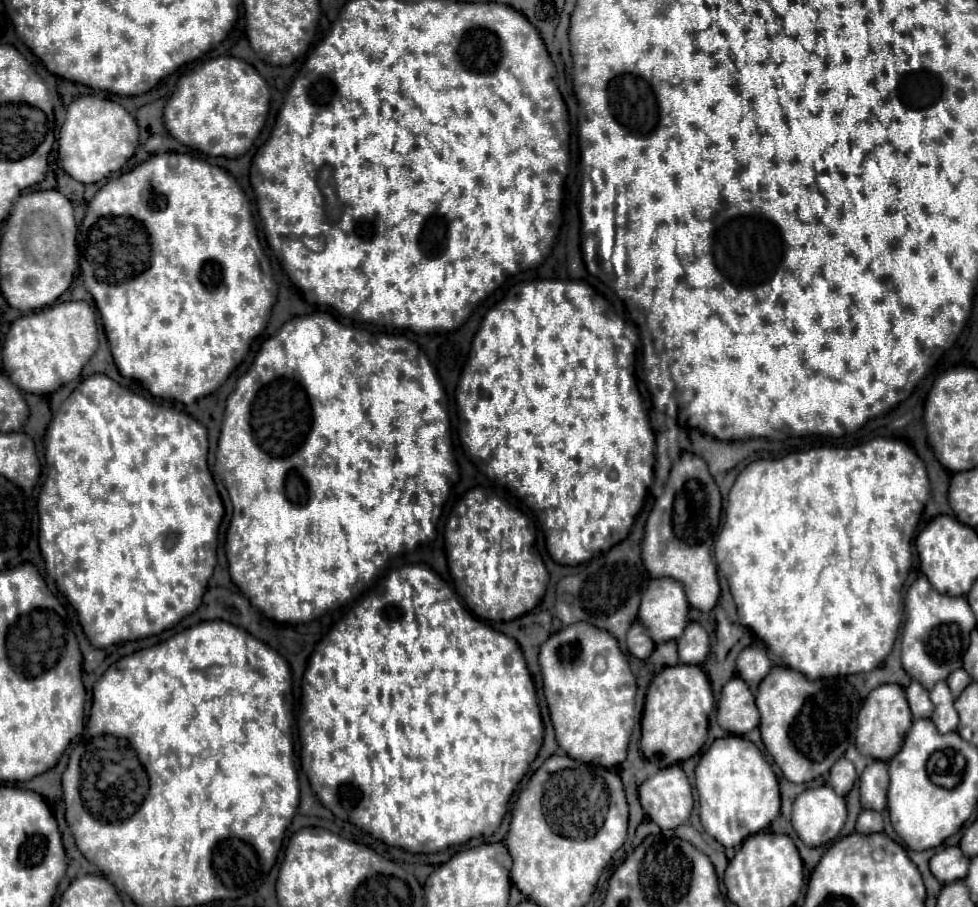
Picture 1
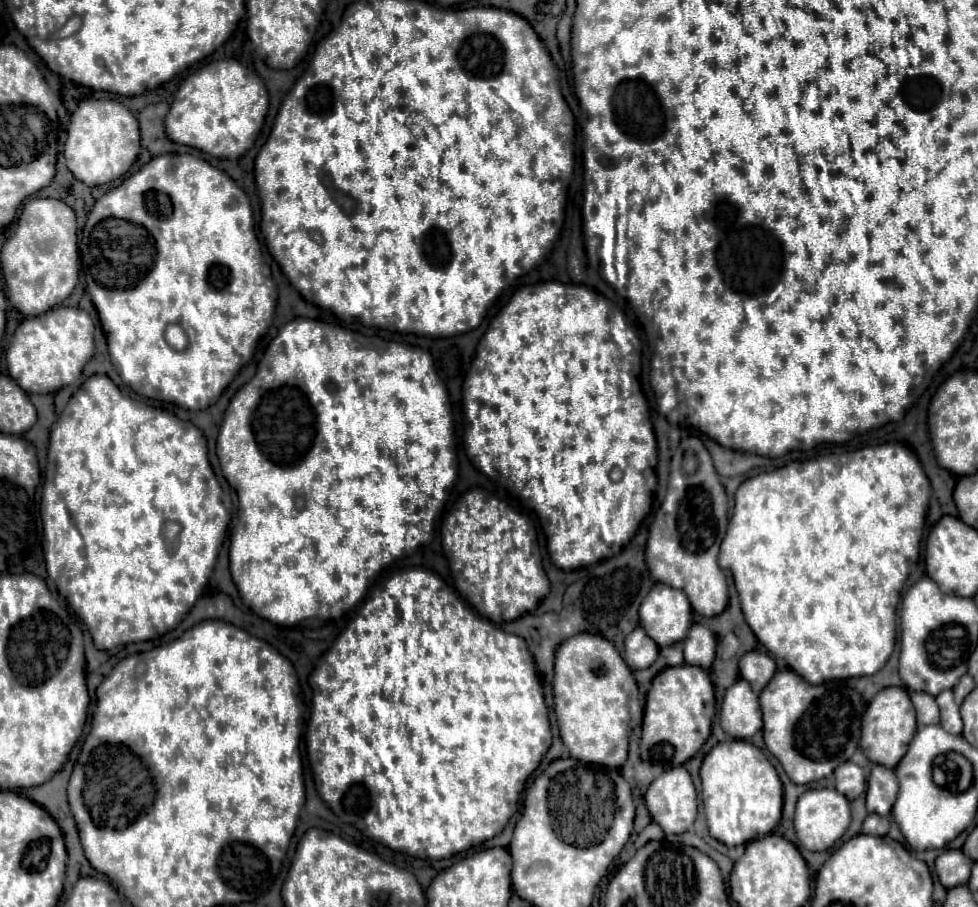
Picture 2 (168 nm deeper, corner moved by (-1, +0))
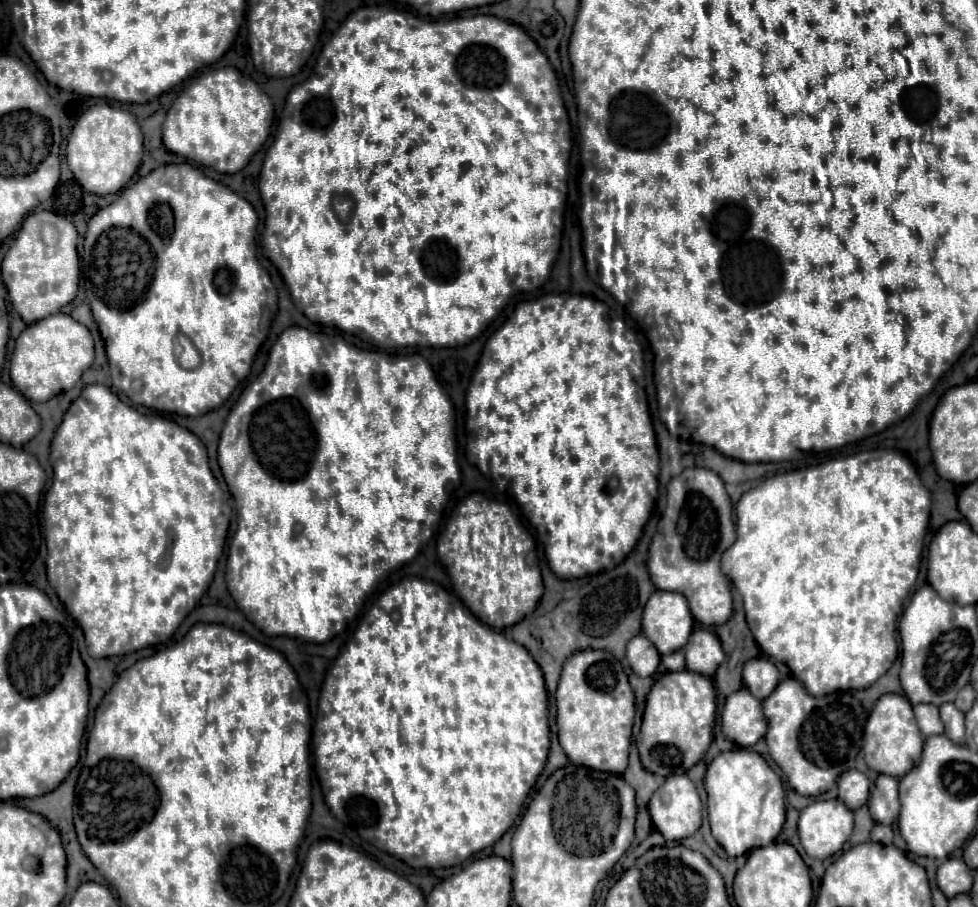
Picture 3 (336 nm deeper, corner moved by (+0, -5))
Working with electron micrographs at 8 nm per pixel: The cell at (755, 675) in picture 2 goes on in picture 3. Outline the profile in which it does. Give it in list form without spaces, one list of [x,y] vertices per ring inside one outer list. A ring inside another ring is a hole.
[[[754,657],[754,659],[750,659],[750,661],[744,663],[742,679],[744,679],[746,689],[756,699],[762,701],[778,685],[780,673],[778,673],[776,665],[770,659],[766,659],[766,657]]]

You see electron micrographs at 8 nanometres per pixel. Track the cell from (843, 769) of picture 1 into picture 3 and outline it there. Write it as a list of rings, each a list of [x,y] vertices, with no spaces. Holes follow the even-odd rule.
[[[856,769],[846,771],[838,777],[838,799],[842,799],[842,803],[846,803],[850,809],[858,809],[868,799],[868,787],[870,781],[864,773]]]

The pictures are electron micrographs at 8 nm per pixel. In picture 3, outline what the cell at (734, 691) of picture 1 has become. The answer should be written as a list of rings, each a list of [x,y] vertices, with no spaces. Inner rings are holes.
[[[746,687],[728,695],[722,711],[722,733],[740,747],[752,747],[766,733],[762,703]]]

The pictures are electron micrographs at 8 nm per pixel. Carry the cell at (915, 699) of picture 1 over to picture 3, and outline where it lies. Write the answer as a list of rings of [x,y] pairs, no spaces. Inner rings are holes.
[[[926,703],[914,705],[914,713],[916,713],[918,727],[920,727],[920,731],[924,733],[924,737],[938,735],[938,733],[944,731],[942,721],[940,721],[940,715],[938,715],[938,707],[936,707],[936,705],[926,705]]]

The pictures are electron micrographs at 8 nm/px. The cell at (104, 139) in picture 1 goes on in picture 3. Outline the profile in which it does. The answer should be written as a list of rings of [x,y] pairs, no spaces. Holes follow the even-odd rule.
[[[100,103],[90,107],[76,121],[66,147],[68,167],[82,187],[96,195],[118,193],[136,173],[142,159],[142,131],[136,117],[128,111]]]

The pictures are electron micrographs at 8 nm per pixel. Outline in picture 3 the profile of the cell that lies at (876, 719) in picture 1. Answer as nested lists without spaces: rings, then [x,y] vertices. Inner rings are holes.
[[[896,693],[882,695],[876,701],[876,705],[866,721],[866,727],[864,727],[862,751],[864,751],[866,765],[878,773],[902,777],[918,761],[918,755],[922,753],[922,743],[924,743],[924,739],[918,731],[918,725],[914,723],[914,713],[912,713],[910,701],[904,695],[896,695]]]

